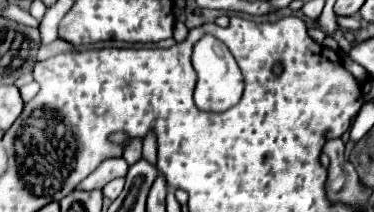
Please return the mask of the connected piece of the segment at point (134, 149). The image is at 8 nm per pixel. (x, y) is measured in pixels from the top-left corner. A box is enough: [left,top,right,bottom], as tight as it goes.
[123,140,141,164]

